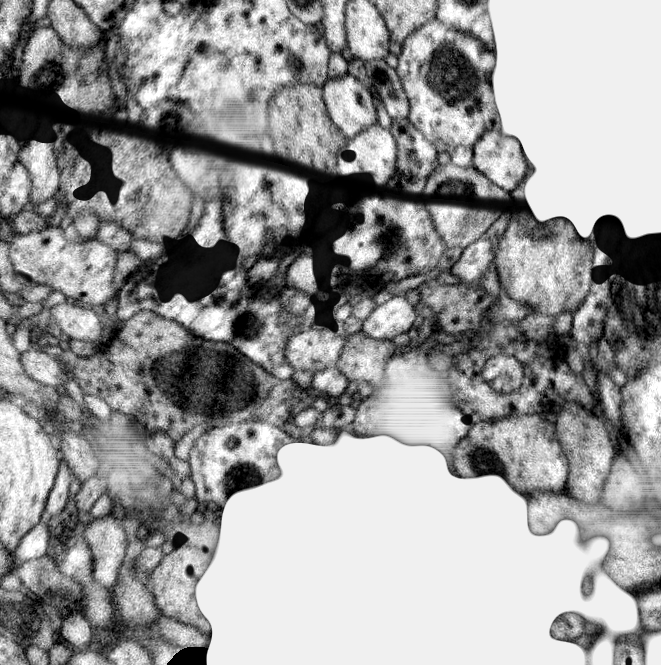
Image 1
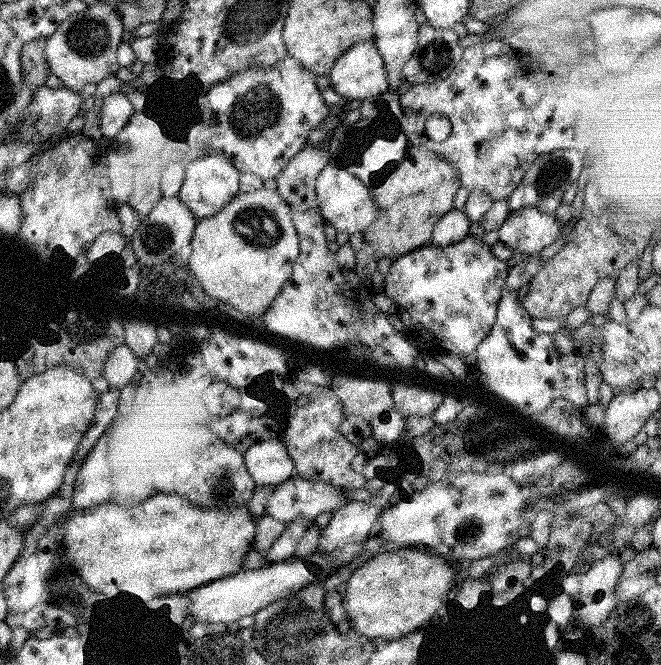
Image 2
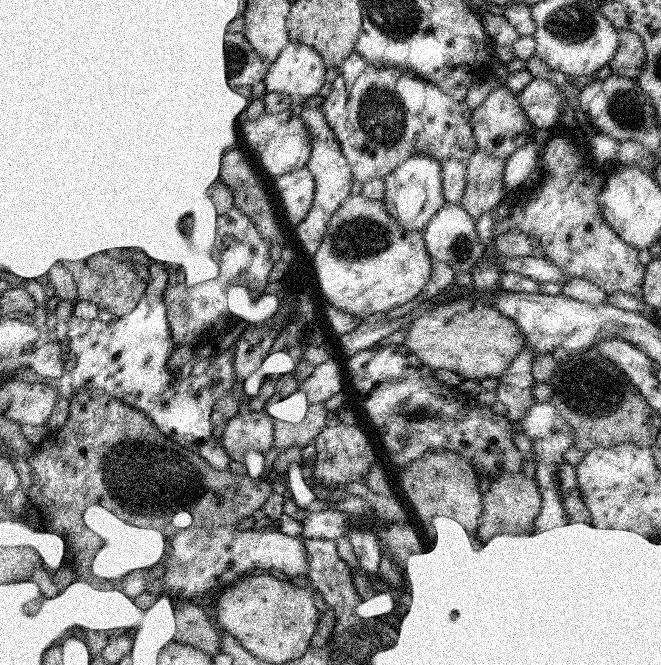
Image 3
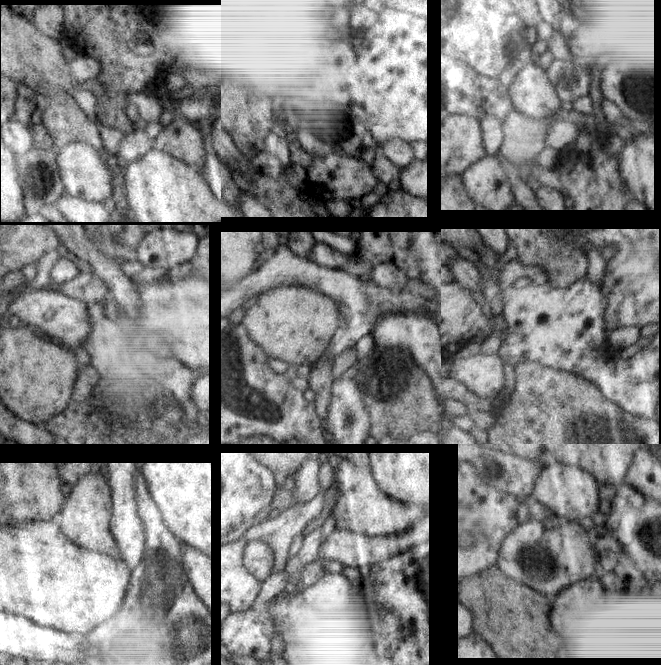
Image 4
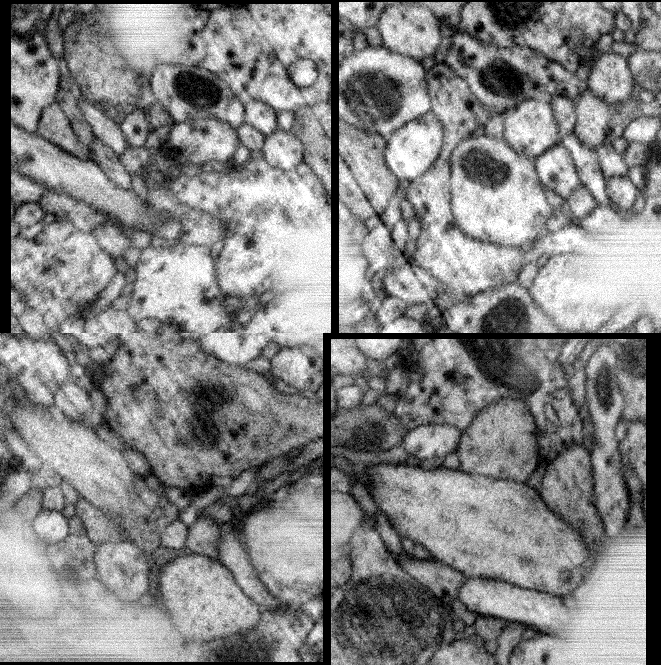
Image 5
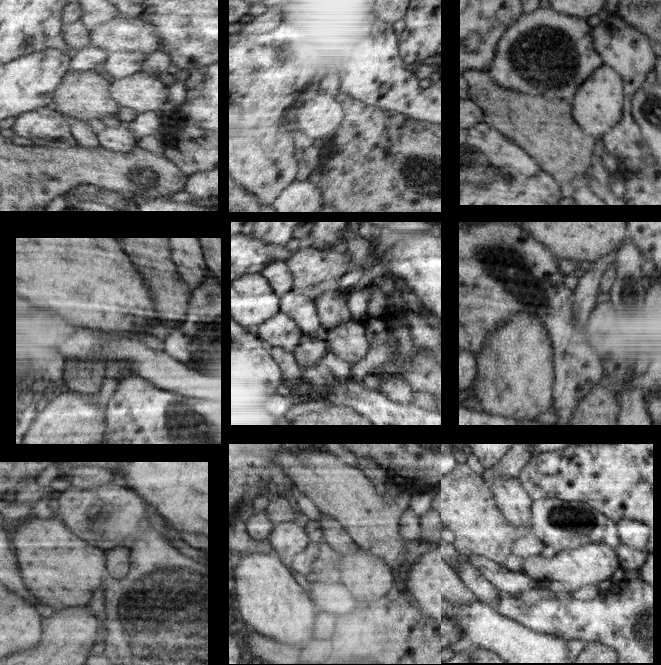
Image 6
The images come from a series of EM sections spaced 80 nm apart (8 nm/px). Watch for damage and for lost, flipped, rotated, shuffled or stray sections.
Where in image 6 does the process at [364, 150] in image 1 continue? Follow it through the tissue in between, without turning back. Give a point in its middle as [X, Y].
[599, 104]

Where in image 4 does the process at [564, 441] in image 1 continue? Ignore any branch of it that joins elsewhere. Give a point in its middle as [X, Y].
[86, 518]

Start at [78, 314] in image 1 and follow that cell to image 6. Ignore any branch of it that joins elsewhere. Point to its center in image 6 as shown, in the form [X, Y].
[320, 116]

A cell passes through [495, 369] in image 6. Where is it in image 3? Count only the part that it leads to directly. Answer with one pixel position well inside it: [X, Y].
[437, 495]

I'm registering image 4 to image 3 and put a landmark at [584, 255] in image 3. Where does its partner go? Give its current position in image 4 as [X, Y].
[403, 243]

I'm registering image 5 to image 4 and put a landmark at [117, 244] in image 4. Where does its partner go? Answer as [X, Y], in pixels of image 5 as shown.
[381, 439]

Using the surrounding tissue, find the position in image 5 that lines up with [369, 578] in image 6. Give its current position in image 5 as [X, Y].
[127, 579]

